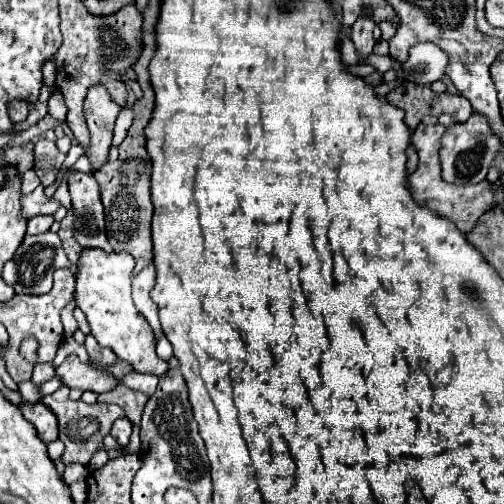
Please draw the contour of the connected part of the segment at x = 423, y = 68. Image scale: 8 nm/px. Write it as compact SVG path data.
M422 42L412 46L412 50L408 52L408 62L400 66L400 76L406 82L424 86L440 80L446 72L446 66L448 56L436 44Z

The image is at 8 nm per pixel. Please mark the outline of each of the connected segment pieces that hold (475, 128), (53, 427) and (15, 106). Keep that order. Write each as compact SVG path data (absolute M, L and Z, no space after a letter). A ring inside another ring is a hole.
M472 114L464 124L452 124L446 128L440 140L440 162L442 162L442 178L450 184L478 184L486 178L486 172L502 146L500 138L490 132L488 120L480 114Z
M24 402L20 406L20 410L22 410L24 418L34 424L34 428L38 430L38 436L40 436L42 442L48 444L48 442L58 438L58 420L52 414L52 410L48 410L42 402L38 402L38 404Z
M10 100L8 102L8 116L12 122L22 122L28 116L28 104L24 100Z

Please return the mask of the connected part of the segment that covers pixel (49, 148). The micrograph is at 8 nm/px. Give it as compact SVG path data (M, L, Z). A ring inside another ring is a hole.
M38 140L34 146L34 154L36 154L36 162L34 162L34 170L40 178L40 182L44 186L54 184L54 180L58 178L60 166L66 158L66 154L62 154L54 142L50 140Z

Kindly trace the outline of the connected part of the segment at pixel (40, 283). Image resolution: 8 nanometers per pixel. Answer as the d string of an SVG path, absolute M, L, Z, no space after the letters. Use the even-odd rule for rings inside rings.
M44 232L44 234L24 238L24 242L16 250L14 258L4 264L2 278L4 278L4 282L8 282L16 290L16 294L38 294L40 296L40 294L50 292L52 272L58 270L58 268L74 268L74 266L68 262L58 234Z

